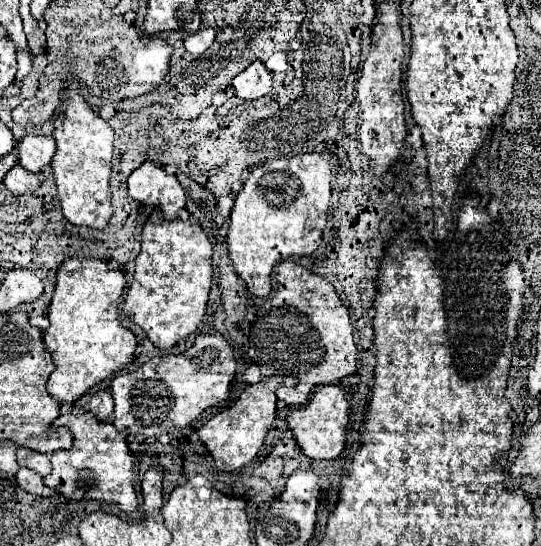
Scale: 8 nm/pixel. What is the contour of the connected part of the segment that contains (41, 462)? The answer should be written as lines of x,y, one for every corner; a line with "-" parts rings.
19,447
19,449
17,449
17,461
19,461
19,465
25,465
25,467
37,471
37,473
43,475
43,477
51,471
49,455
41,455
41,453
29,451
29,449
25,449
25,447

